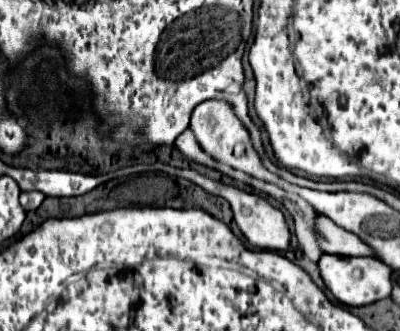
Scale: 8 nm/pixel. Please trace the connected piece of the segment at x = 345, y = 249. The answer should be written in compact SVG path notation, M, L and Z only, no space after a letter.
M317 215L315 219L315 237L323 253L343 255L343 257L369 257L373 251L353 233L337 227L329 217Z

